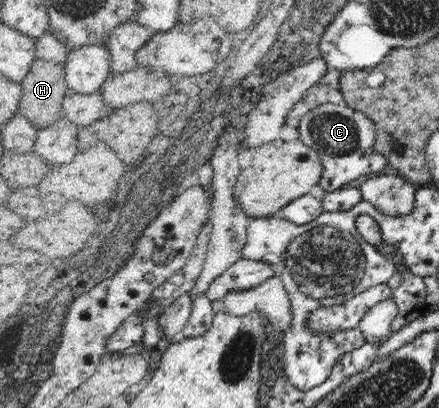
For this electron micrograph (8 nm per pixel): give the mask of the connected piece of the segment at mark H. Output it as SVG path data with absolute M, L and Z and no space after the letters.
M37 59L21 85L19 112L37 129L47 128L60 119L61 105L70 92L62 63Z

